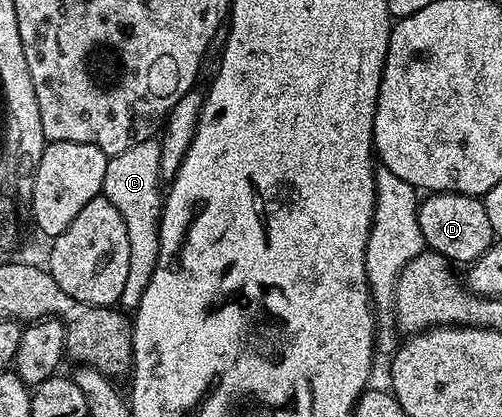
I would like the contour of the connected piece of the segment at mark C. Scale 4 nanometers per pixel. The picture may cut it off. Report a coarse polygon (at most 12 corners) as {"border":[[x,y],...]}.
{"border":[[160,141],[122,150],[102,195],[122,214],[134,310],[160,249]]}

